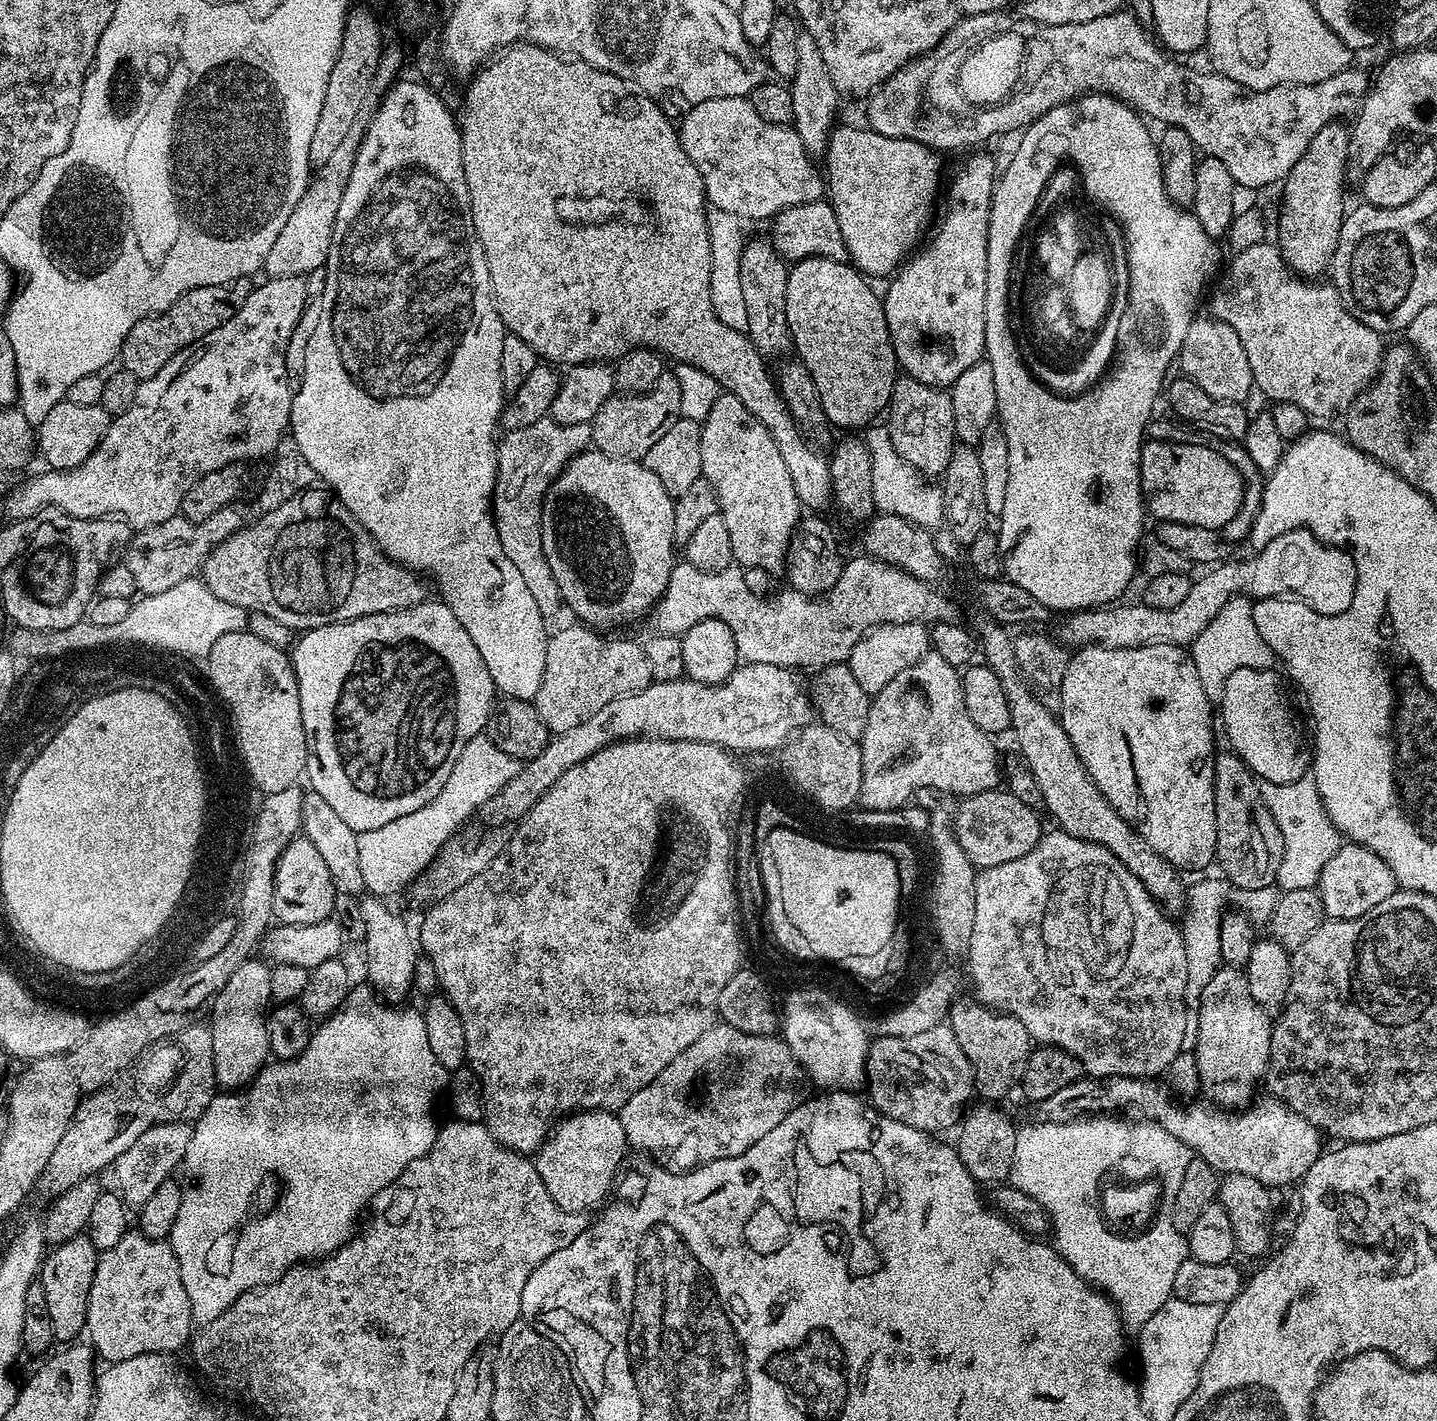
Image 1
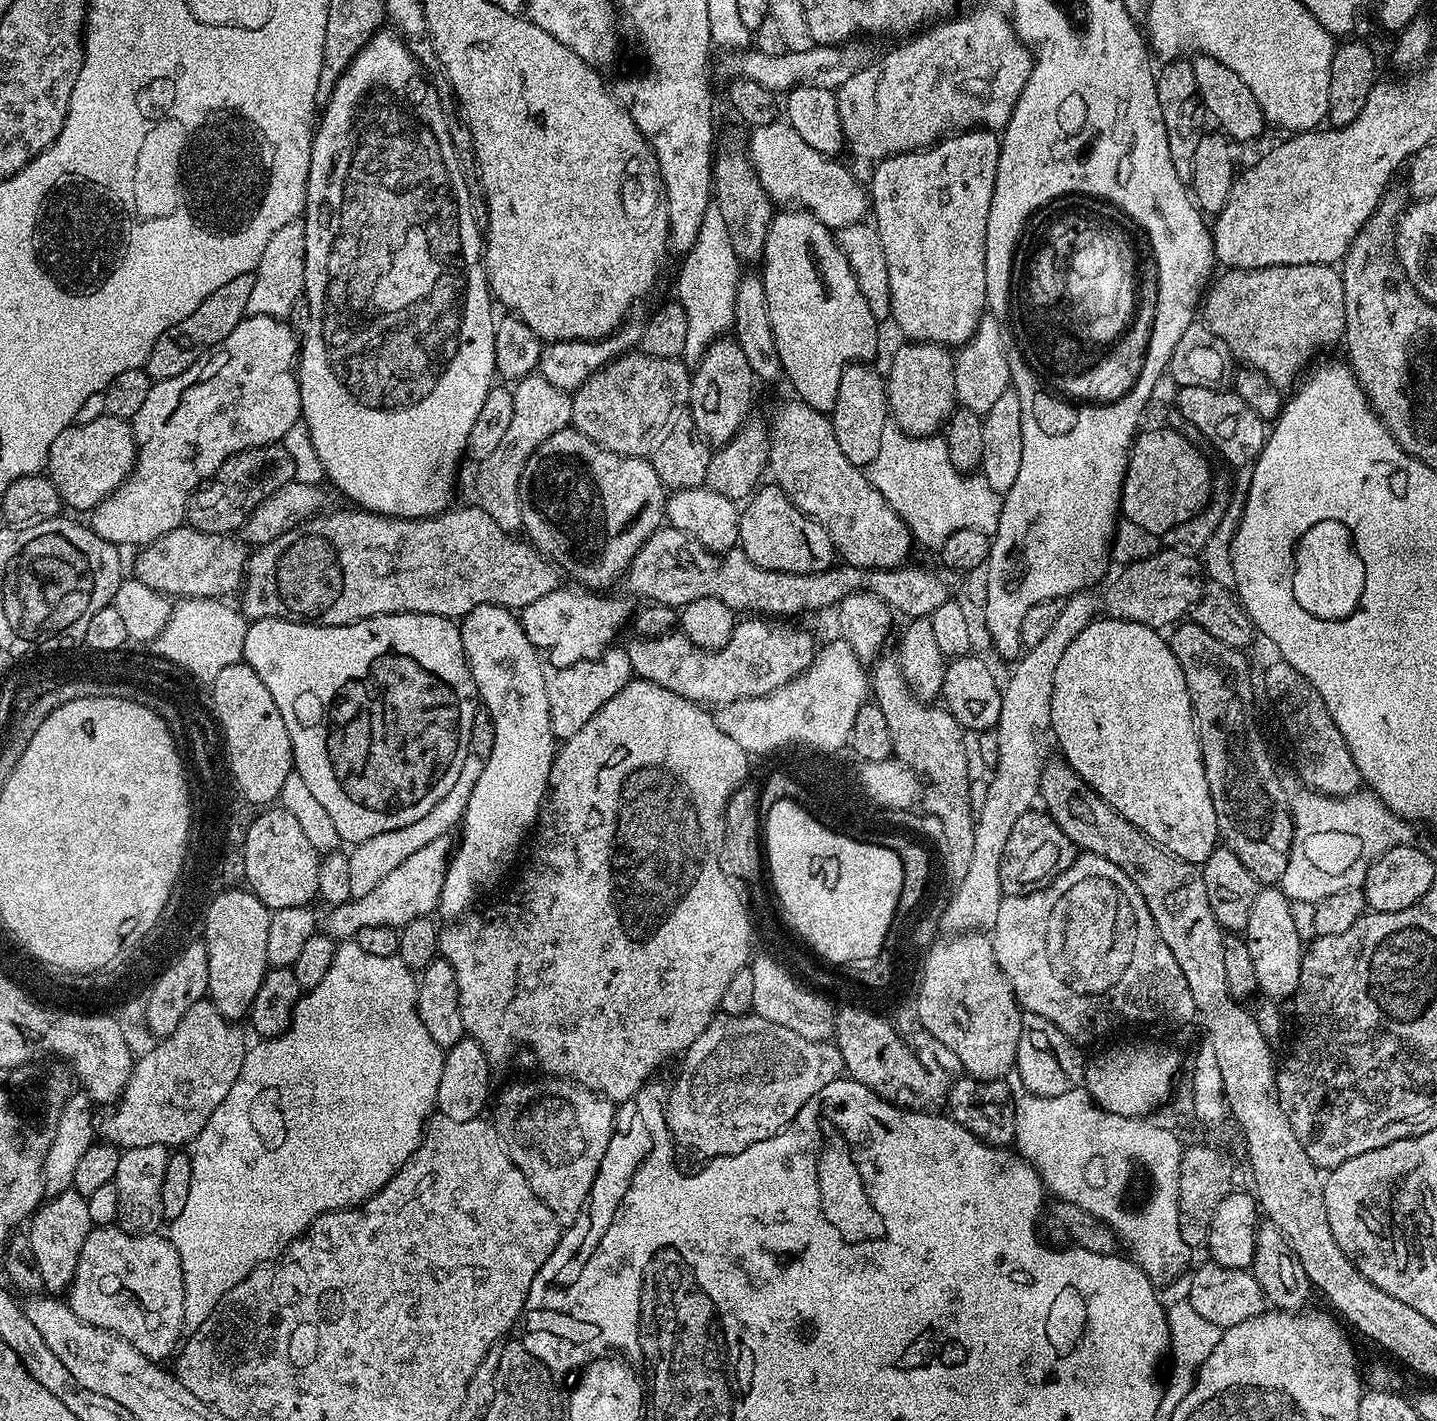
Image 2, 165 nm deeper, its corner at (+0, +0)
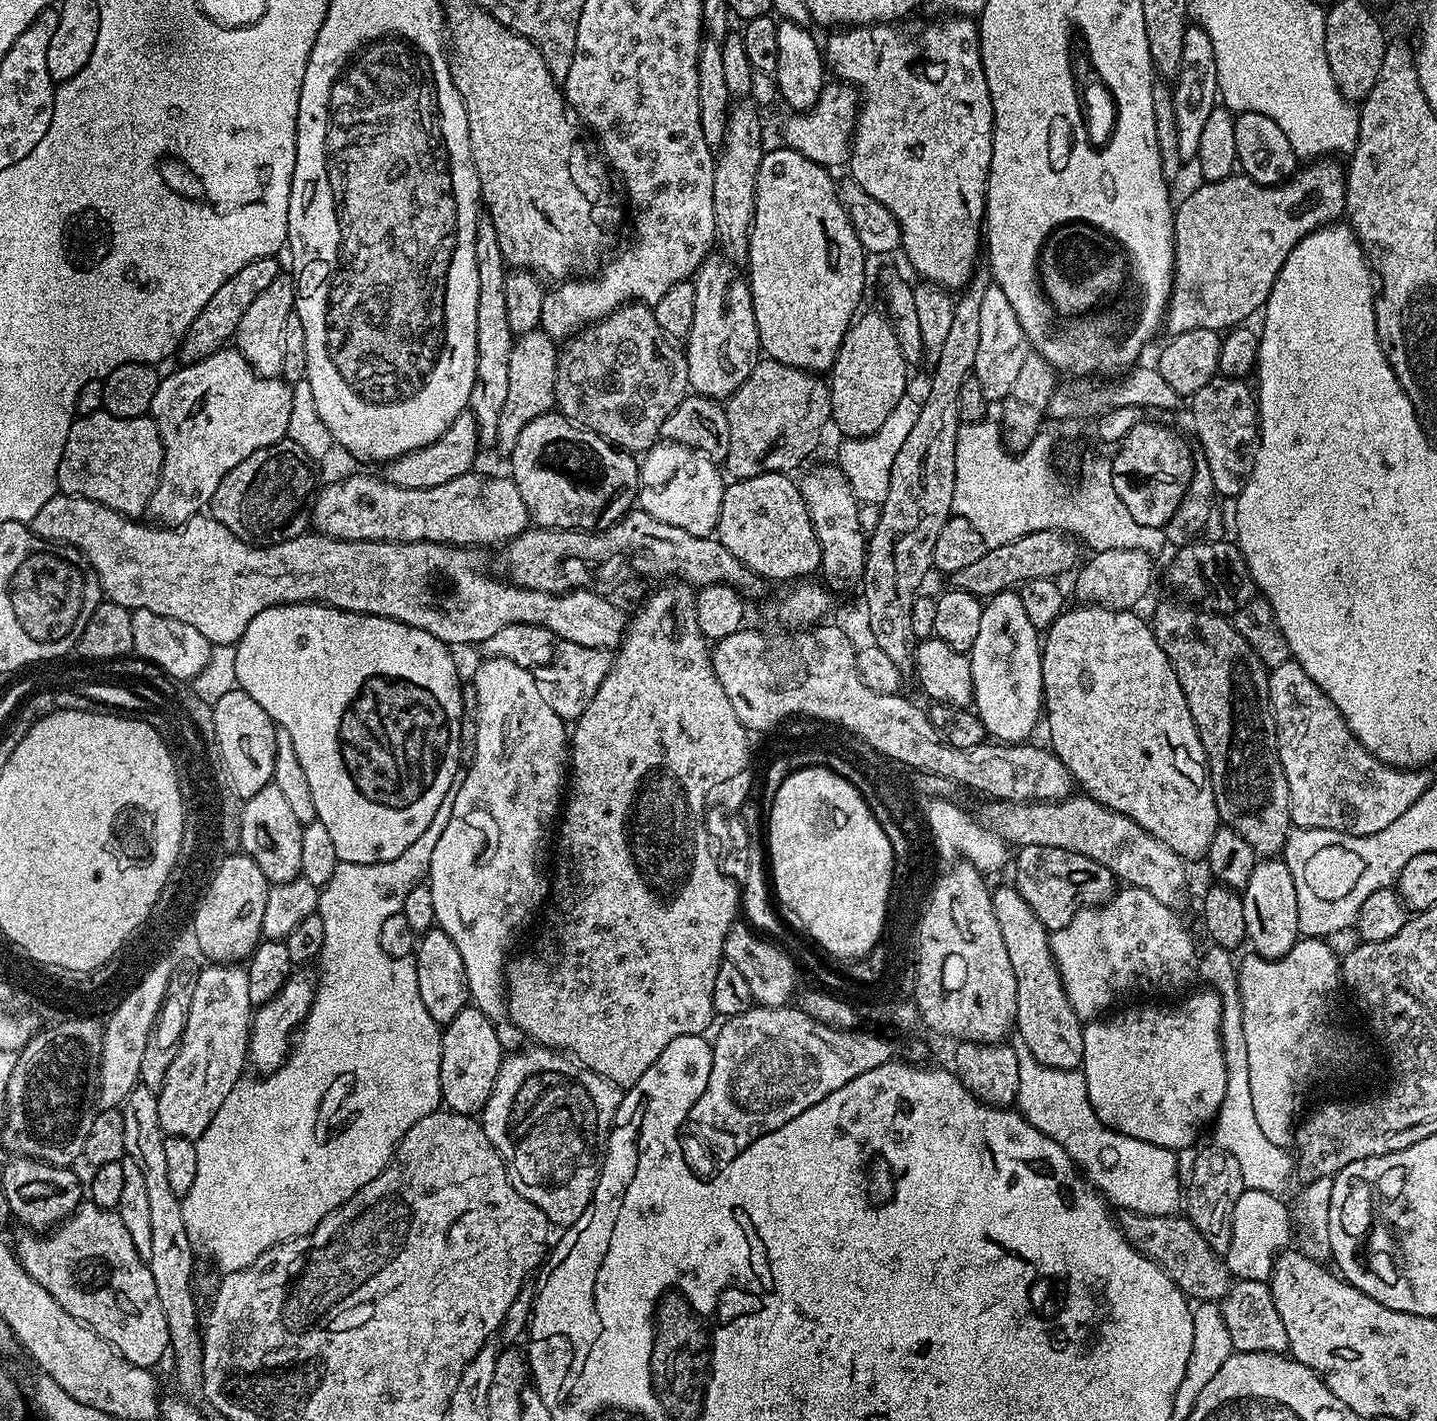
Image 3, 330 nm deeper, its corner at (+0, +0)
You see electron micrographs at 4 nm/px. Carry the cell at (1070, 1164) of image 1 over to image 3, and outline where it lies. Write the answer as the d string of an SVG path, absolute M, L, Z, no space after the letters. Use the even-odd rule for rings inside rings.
M1019 1034L1010 1040L1018 1054L1018 1094L1015 1107L1042 1134L1046 1134L1080 1169L1085 1180L1108 1201L1125 1212L1173 1215L1182 1204L1182 1187L1178 1178L1176 1152L1150 1142L1130 1138L1107 1128L1094 1114L1086 1090L1083 1071L1075 1068L1051 1068L1030 1054L1030 1046Z

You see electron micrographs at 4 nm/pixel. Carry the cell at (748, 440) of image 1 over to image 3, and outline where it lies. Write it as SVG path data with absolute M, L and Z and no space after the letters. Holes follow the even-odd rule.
M710 254L696 270L694 326L686 341L686 355L691 391L697 396L708 396L721 402L736 393L738 386L750 378L754 366L762 359L748 281L737 265L719 254Z

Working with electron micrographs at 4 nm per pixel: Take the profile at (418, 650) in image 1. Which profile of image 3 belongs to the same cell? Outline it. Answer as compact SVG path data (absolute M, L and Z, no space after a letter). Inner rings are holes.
M301 602L298 604L279 604L273 608L264 608L246 626L246 634L234 645L234 674L236 683L277 726L285 728L294 741L294 750L298 753L298 762L306 773L306 783L310 786L310 794L314 798L316 820L326 826L331 841L334 842L335 853L339 863L381 864L398 858L422 834L426 834L426 826L434 822L434 813L442 806L442 798L453 791L461 771L460 763L460 721L465 719L464 692L460 688L460 672L456 669L456 660L452 657L453 649L443 644L434 634L426 634L426 630L418 630L414 626L406 626L397 620L385 616L367 616L361 612L344 612L340 608L331 607L323 602Z

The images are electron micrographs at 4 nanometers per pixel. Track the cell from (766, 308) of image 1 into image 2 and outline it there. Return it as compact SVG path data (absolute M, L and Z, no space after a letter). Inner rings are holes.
M728 140L724 149L719 149L712 162L714 205L722 210L723 219L729 224L731 245L740 262L763 261L766 234L774 215L772 199L766 194L758 178L756 168L748 159L745 149L736 140Z

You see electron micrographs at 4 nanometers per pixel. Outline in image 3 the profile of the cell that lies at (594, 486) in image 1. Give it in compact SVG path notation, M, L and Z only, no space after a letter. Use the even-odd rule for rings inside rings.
M559 414L531 420L526 430L518 434L510 460L510 478L518 486L518 494L522 494L522 502L526 502L529 517L542 528L580 529L583 532L606 529L626 515L638 500L640 466L637 457Z

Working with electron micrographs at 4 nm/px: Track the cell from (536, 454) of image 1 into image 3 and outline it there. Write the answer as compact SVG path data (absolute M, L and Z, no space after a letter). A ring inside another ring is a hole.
M542 331L531 332L519 337L510 350L510 379L506 394L506 406L502 406L502 418L498 418L496 444L510 454L518 442L518 434L526 430L528 423L539 416L549 415L556 408L556 358L557 341Z

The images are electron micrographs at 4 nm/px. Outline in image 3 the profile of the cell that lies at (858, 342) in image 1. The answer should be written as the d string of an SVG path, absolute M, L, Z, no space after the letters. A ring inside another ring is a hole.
M779 147L774 149L773 152L772 149L765 151L762 162L758 166L758 178L756 179L754 222L752 223L750 250L748 251L748 263L746 265L748 289L752 291L754 322L758 326L758 338L760 339L763 355L767 359L777 360L786 366L800 368L803 372L824 374L831 369L832 363L835 362L838 350L844 341L844 335L852 327L853 319L857 315L856 307L859 306L860 299L864 296L864 259L866 259L866 253L864 247L858 242L858 234L842 206L837 185L835 183L832 185L833 173L822 167L818 162L806 158L801 152L795 152L793 148Z

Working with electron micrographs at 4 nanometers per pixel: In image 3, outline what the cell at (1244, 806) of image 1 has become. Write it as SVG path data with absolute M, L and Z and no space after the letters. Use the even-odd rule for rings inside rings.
M1188 602L1176 603L1180 604L1158 605L1153 610L1152 616L1150 615L1150 627L1154 638L1158 642L1158 646L1162 646L1166 658L1170 658L1170 662L1174 666L1174 674L1178 674L1178 682L1186 694L1186 706L1190 706L1190 714L1194 718L1194 726L1198 730L1204 753L1208 759L1208 777L1212 780L1212 789L1214 790L1214 798L1218 806L1218 814L1227 827L1234 829L1238 834L1242 834L1242 838L1246 838L1246 842L1250 842L1250 846L1256 851L1257 857L1275 857L1277 854L1283 853L1284 844L1288 840L1288 834L1293 827L1293 823L1292 815L1290 814L1290 790L1288 789L1286 774L1282 770L1282 762L1278 758L1278 750L1276 749L1276 723L1272 717L1272 707L1268 704L1269 669L1264 667L1263 662L1258 658L1258 654L1250 646L1250 642L1246 642L1246 638L1242 638L1242 634L1238 634L1238 630L1227 615L1209 612Z

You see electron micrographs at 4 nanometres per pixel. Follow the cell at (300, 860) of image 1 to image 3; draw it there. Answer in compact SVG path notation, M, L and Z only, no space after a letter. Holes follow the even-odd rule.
M267 784L250 799L243 801L241 810L240 848L243 855L258 862L258 870L266 874L269 885L288 883L301 875L302 834L305 825L294 818L286 797L276 784Z

